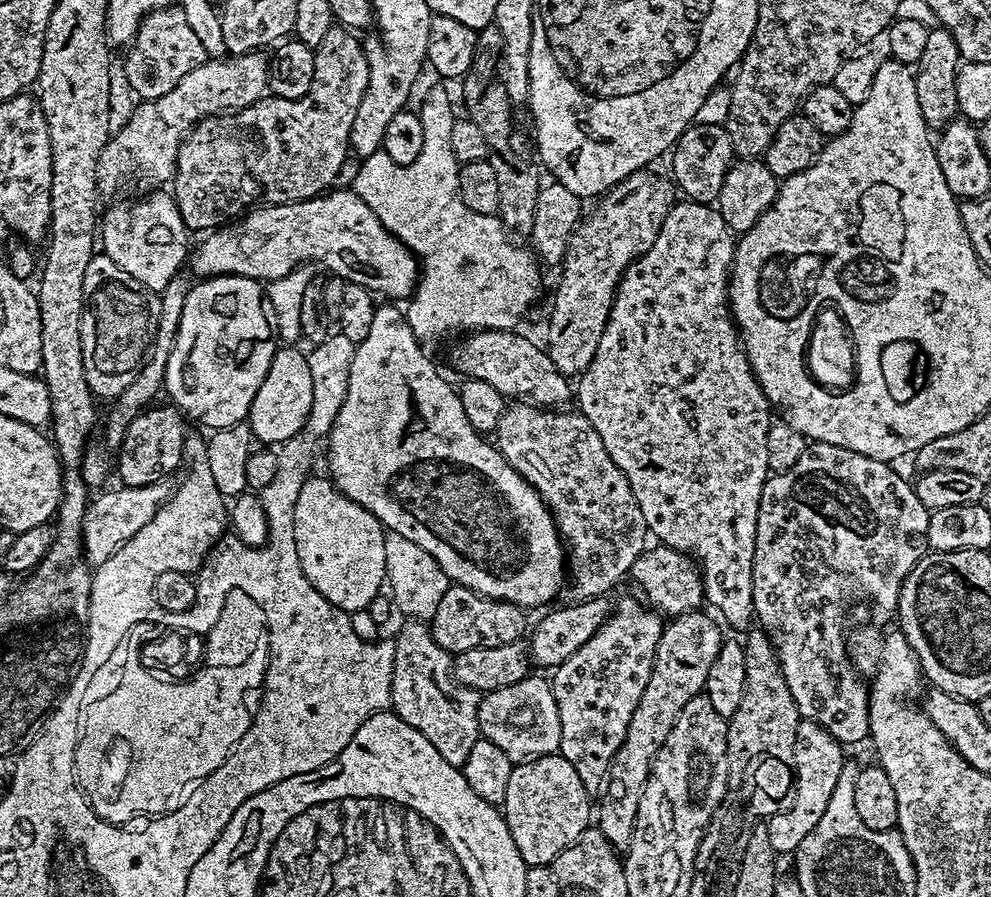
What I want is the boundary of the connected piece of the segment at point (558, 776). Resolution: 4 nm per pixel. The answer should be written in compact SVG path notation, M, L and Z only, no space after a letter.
M559 754L517 763L507 783L502 805L504 821L522 854L525 864L548 864L571 846L590 826L594 808L588 805L590 793L582 786L578 770Z

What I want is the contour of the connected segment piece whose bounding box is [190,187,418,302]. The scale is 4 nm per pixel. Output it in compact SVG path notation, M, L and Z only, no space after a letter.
M351 187L336 188L293 204L256 206L236 223L209 231L200 249L191 253L190 268L192 264L191 271L197 277L245 276L269 282L290 274L302 262L311 262L316 266L325 264L331 275L396 302L411 297L416 290L416 253L382 226L374 210Z

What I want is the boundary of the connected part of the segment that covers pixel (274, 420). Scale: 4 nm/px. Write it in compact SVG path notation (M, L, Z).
M296 346L277 347L270 362L270 370L266 370L266 378L262 378L258 394L254 394L254 402L248 408L247 422L257 441L283 442L290 439L292 435L302 430L310 414L310 402L314 402L314 382L310 382L308 357L298 349L300 348Z

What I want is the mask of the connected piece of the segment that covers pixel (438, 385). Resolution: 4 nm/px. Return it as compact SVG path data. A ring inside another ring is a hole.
M384 302L377 307L374 314L374 322L370 325L370 334L361 344L356 345L354 362L350 364L350 382L346 388L346 398L342 402L342 410L338 410L338 418L334 422L331 432L326 437L328 444L328 468L330 479L346 498L356 500L363 508L368 508L378 517L385 529L394 534L400 534L410 542L416 542L418 546L426 550L430 557L437 560L437 564L448 575L452 584L461 584L478 594L482 594L491 600L508 600L511 604L525 610L533 610L539 604L551 605L560 587L566 584L566 548L560 538L560 531L556 528L556 520L552 517L552 511L544 503L539 492L527 484L512 467L506 462L495 443L488 444L481 433L476 432L470 424L466 413L462 408L459 391L453 389L442 377L436 373L432 360L423 352L421 341L413 334L408 325L407 315L396 308L392 302Z

